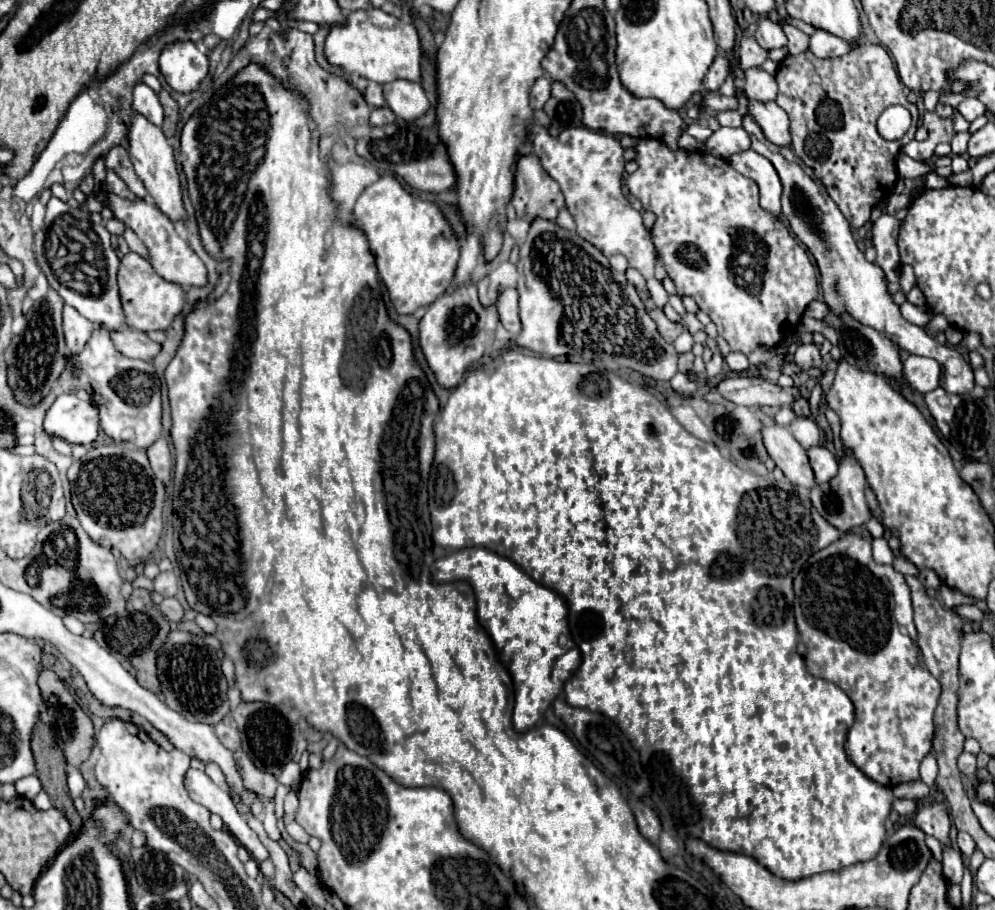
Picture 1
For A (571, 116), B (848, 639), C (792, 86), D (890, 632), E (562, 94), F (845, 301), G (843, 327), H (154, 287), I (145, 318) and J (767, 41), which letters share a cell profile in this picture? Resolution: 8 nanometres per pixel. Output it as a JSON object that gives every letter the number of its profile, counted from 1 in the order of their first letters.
{"A":1,"B":2,"C":3,"D":2,"E":1,"F":4,"G":5,"H":6,"I":6,"J":7}

